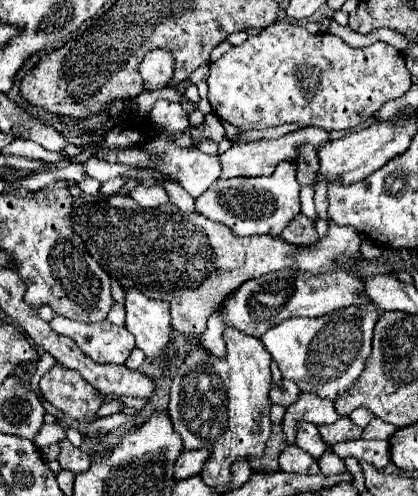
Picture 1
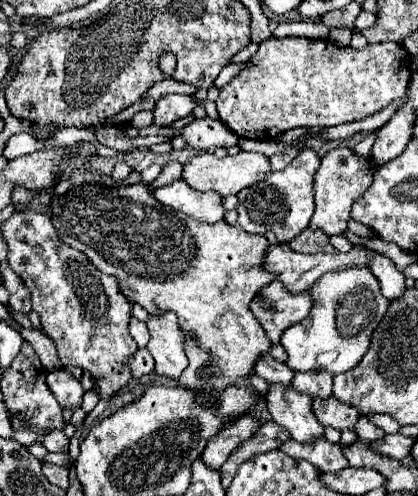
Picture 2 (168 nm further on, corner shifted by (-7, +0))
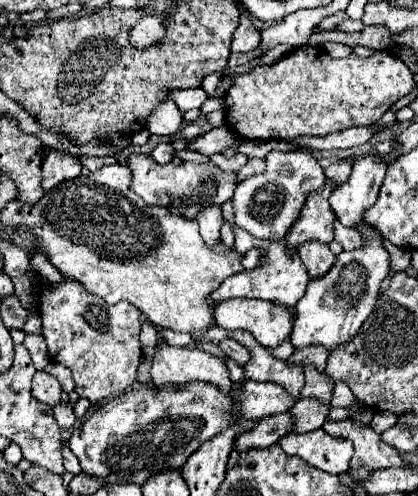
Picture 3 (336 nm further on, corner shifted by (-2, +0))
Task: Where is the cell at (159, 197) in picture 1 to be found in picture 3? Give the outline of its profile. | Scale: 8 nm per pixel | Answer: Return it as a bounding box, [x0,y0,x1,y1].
[197,206,223,246]

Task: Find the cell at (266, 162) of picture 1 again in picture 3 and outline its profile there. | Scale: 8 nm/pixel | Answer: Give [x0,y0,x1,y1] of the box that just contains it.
[127,154,235,220]

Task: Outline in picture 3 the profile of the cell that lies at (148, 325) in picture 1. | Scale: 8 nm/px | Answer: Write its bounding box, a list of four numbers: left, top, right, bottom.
[151,342,233,392]

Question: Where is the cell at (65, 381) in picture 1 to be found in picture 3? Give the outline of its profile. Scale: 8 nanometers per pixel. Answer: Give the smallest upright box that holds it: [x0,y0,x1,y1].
[31,372,61,406]

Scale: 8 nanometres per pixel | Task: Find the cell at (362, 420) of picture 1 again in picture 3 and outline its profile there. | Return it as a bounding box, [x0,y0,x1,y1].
[371,412,397,432]

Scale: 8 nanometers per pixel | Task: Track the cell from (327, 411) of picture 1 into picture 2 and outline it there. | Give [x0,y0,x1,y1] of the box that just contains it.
[292,372,332,400]

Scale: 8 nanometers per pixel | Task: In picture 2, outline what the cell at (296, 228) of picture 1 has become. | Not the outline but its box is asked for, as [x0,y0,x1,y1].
[288,228,336,254]

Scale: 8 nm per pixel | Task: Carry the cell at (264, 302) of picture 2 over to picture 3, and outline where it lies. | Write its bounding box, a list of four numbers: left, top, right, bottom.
[213,300,293,348]

